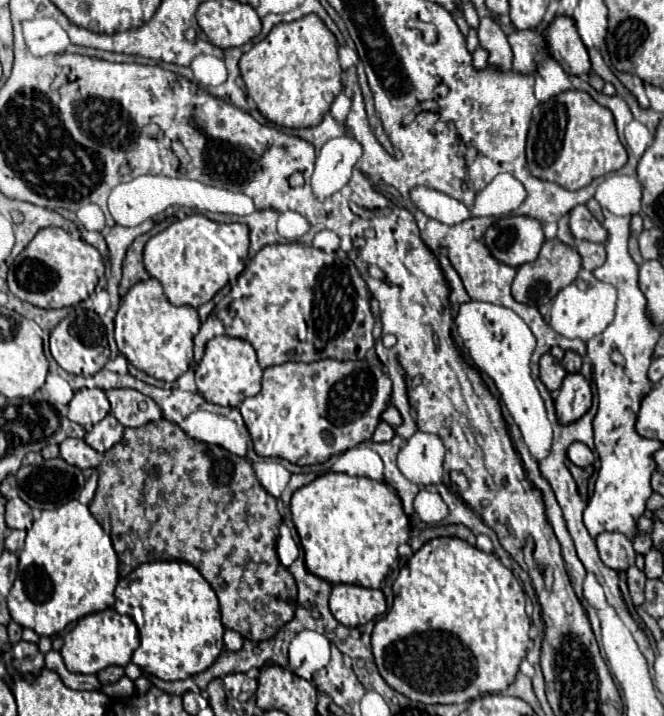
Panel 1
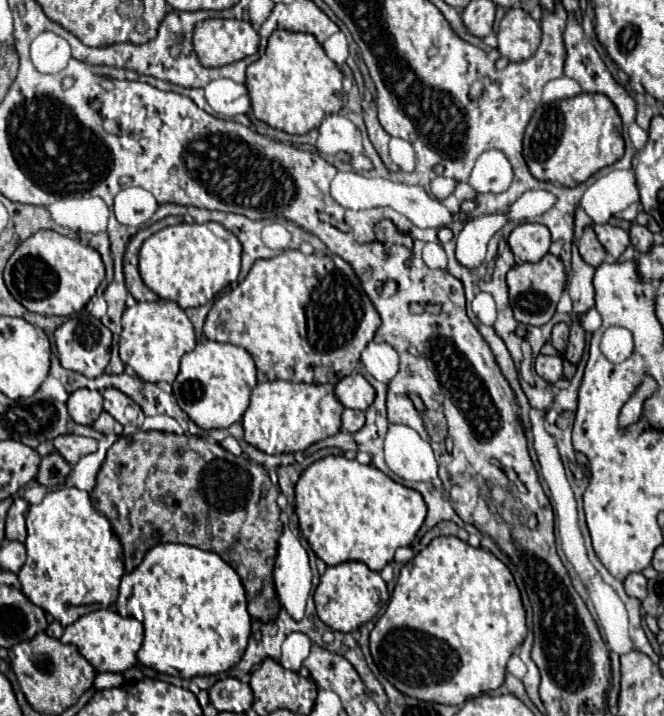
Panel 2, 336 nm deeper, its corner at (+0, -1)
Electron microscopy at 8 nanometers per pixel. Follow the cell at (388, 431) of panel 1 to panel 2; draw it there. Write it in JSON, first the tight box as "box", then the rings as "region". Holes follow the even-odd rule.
{"box":[342,409,366,433],"region":[[[344,409],[342,411],[342,427],[350,433],[358,431],[364,425],[364,421],[366,421],[364,411],[356,411],[356,409]]]}

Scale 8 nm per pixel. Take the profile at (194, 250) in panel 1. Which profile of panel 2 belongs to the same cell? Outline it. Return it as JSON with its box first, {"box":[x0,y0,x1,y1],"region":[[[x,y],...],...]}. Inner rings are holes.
{"box":[140,223,242,309],"region":[[[178,223],[148,237],[140,249],[140,277],[160,299],[176,301],[182,309],[200,307],[224,287],[236,283],[242,245],[220,223]]]}

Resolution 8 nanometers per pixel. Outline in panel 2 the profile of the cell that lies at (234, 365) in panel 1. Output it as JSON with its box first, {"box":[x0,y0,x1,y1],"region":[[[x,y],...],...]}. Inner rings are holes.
{"box":[174,341,256,429],"region":[[[202,341],[194,351],[186,353],[180,373],[174,381],[174,397],[200,429],[230,427],[240,421],[250,403],[250,391],[256,387],[256,367],[250,353],[232,343]]]}

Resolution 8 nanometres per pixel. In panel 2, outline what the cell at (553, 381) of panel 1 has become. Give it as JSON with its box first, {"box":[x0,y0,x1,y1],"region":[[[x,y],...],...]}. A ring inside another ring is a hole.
{"box":[536,355,562,383],"region":[[[538,355],[536,357],[536,373],[546,379],[548,383],[556,383],[562,379],[562,359],[560,355]]]}

